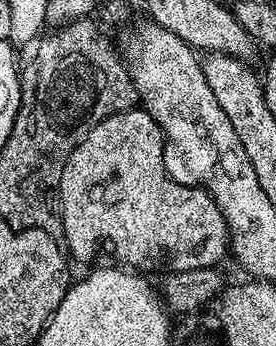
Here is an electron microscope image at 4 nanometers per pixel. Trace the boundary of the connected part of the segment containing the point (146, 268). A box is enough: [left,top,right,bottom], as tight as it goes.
[57,106,229,274]

